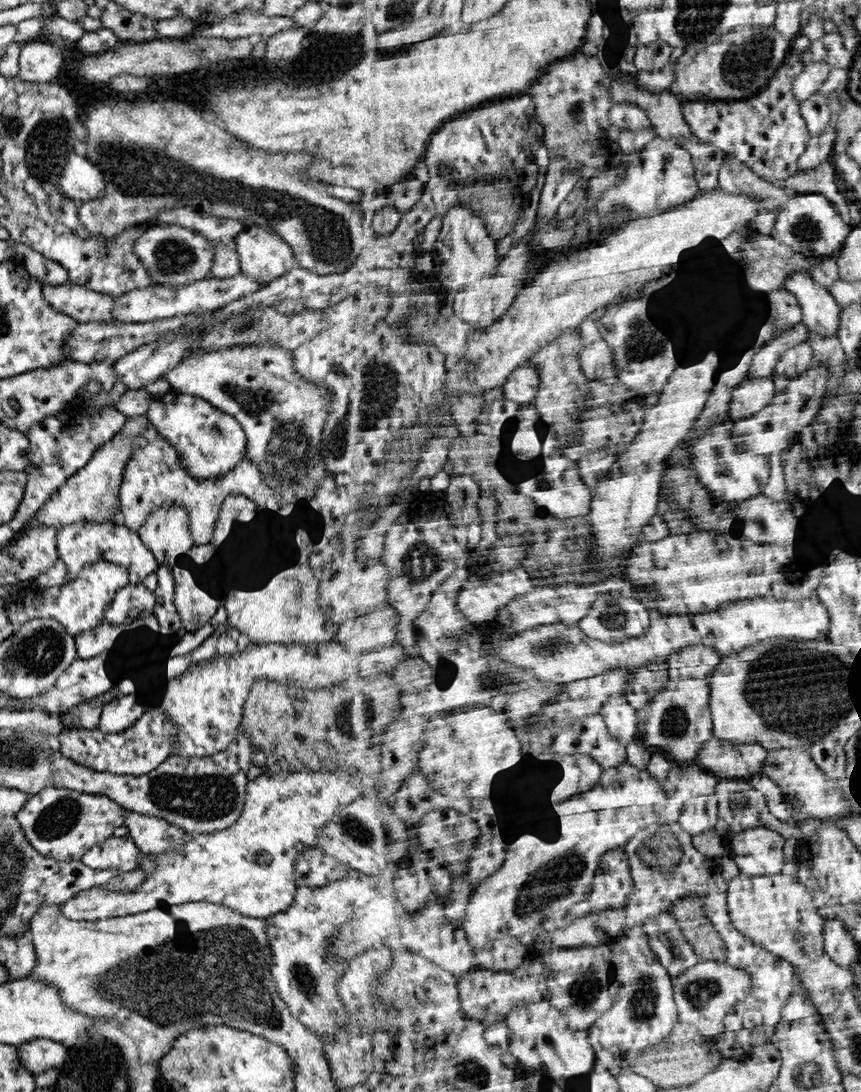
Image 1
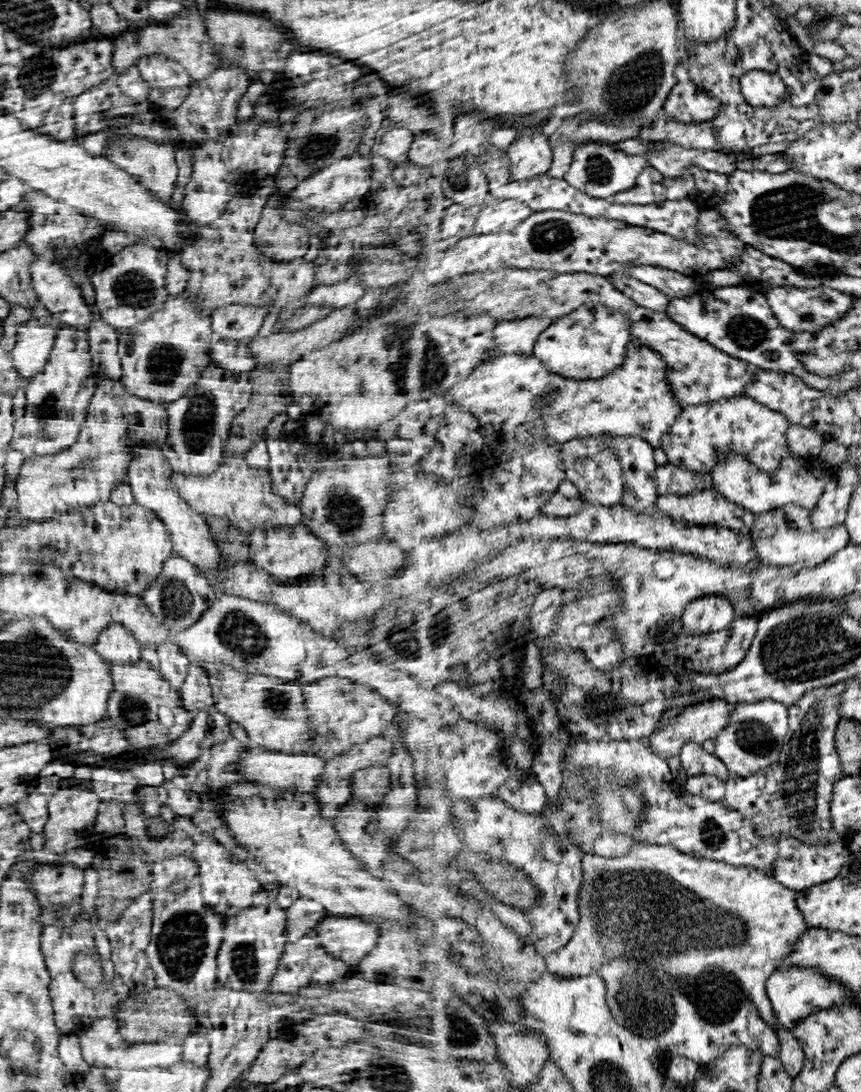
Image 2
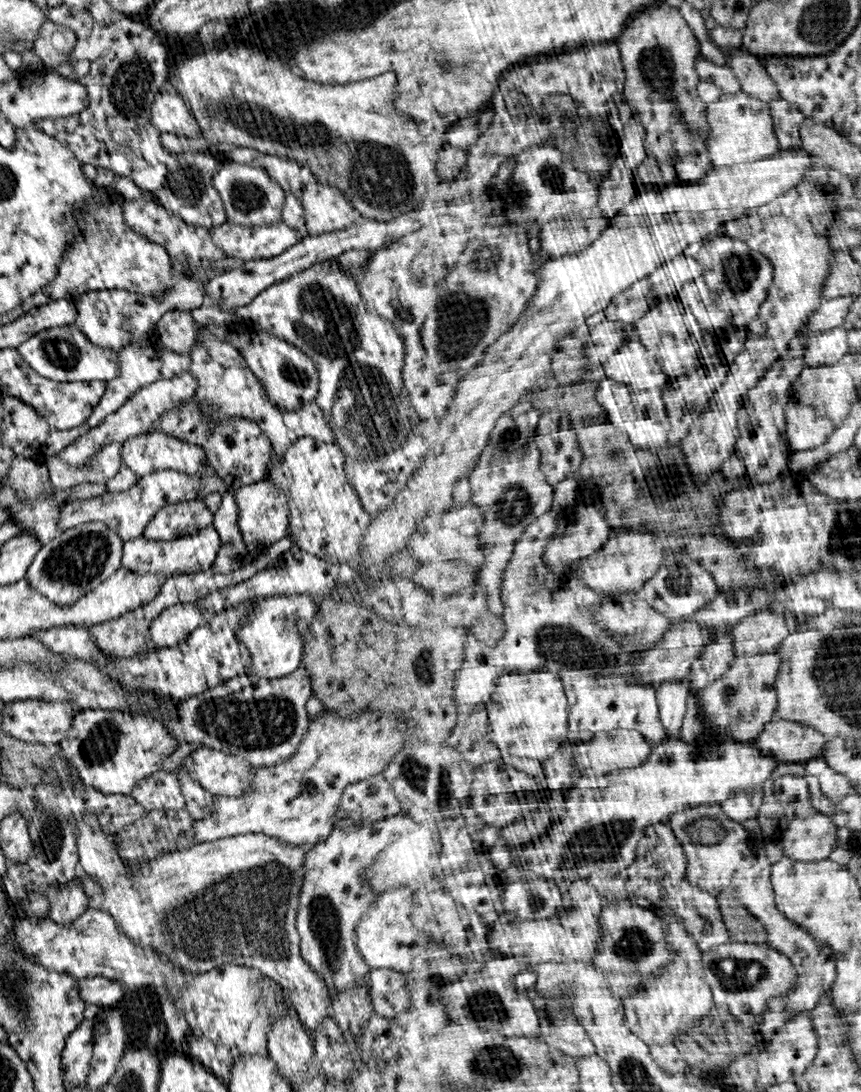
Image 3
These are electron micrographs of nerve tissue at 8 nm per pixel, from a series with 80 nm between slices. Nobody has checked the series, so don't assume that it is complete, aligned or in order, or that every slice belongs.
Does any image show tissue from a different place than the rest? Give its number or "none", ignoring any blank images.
none

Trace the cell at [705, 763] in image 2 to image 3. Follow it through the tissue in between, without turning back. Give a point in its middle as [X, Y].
[161, 791]

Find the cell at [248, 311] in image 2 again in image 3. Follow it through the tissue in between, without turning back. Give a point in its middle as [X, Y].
[666, 283]

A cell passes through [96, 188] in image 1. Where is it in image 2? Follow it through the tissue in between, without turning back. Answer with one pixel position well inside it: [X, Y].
[687, 103]

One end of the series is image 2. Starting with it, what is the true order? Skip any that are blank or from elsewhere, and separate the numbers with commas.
2, 1, 3

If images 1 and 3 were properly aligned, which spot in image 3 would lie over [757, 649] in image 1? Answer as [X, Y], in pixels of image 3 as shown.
[821, 621]

